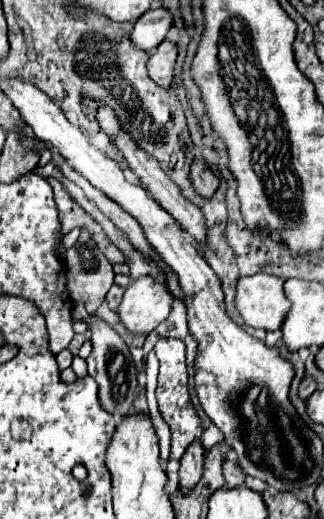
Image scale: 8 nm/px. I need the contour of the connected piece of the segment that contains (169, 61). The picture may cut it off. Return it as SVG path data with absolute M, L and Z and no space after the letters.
M171 40L159 44L159 48L149 58L149 76L163 88L173 88L173 68L177 60L177 46Z

